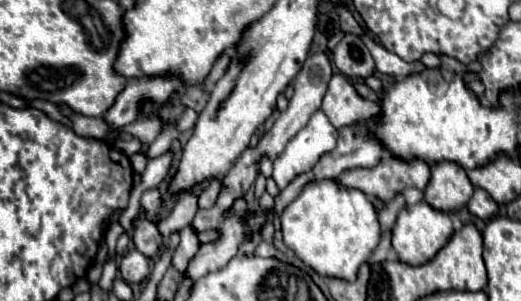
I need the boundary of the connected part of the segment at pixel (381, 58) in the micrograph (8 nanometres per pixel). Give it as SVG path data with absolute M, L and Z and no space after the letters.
M363 34L360 39L370 50L376 65L376 70L384 73L384 75L406 77L410 73L418 73L418 71L424 69L424 65L420 61L406 63L400 57L396 57L394 53L388 53L388 50L384 49L380 44L377 44L368 34Z

